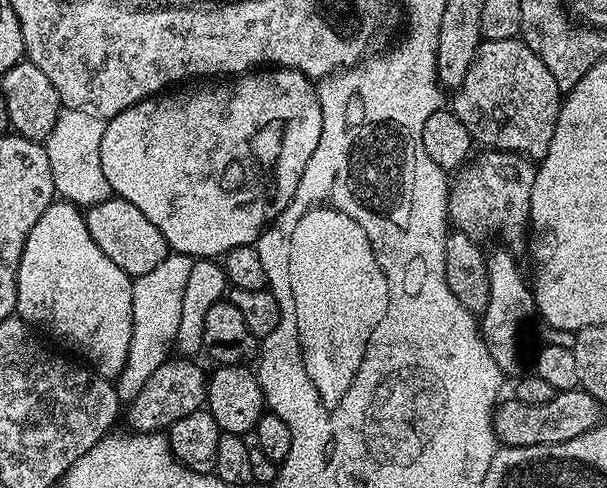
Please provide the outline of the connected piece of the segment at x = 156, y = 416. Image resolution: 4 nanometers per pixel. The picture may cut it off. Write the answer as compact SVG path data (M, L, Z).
M172 355L167 358L149 379L145 379L145 387L136 397L130 398L125 409L125 421L132 430L137 433L158 433L171 428L177 419L185 419L185 415L193 415L193 411L204 408L207 400L208 374L195 361L187 357Z

